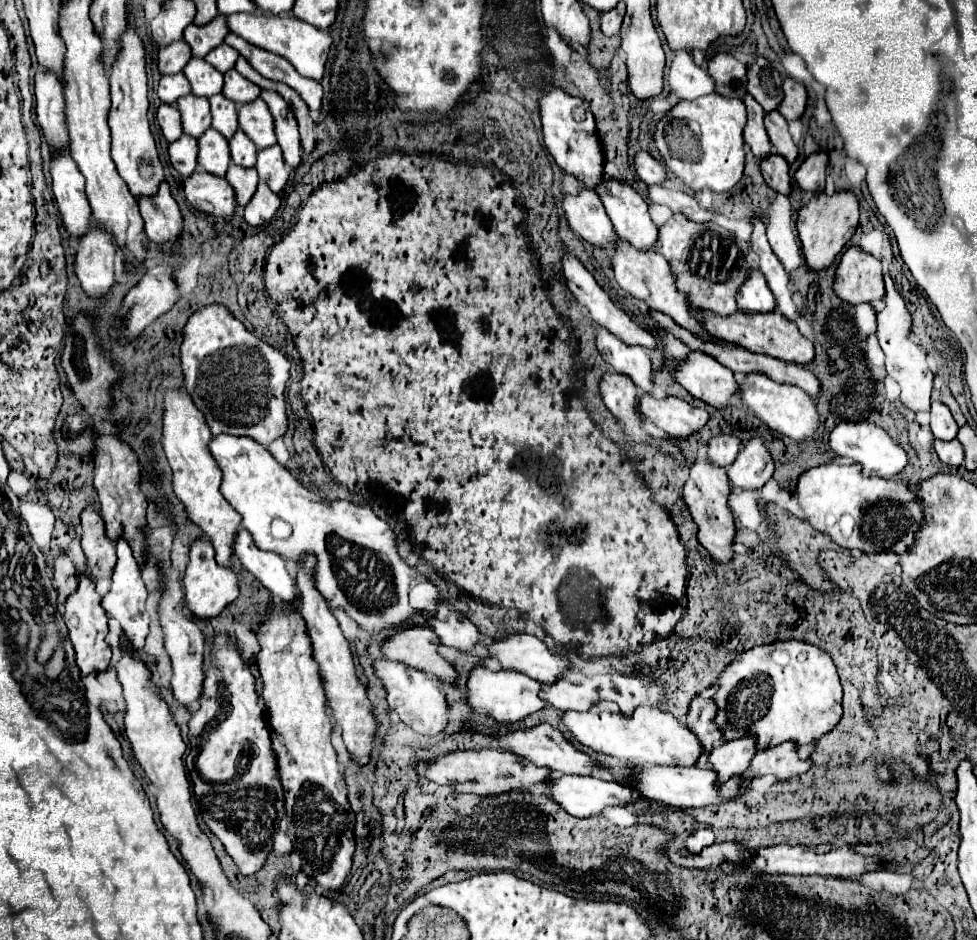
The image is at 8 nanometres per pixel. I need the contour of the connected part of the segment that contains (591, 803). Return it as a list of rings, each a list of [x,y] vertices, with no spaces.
[[[562,776],[562,778],[556,778],[556,782],[548,782],[546,786],[550,788],[548,796],[556,804],[560,804],[568,814],[580,816],[580,818],[598,816],[598,814],[602,814],[604,808],[610,808],[610,806],[628,806],[628,804],[634,802],[632,790],[628,786],[622,786],[618,782],[598,780],[598,778],[592,778],[592,776]]]

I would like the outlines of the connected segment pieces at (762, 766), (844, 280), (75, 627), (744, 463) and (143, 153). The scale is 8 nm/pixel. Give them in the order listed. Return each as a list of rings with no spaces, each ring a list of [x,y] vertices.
[[[782,742],[772,748],[758,750],[750,764],[752,764],[752,770],[748,772],[750,778],[774,774],[780,780],[788,780],[790,776],[804,774],[812,766],[812,760],[810,758],[802,760],[798,756],[796,742]]]
[[[850,246],[836,268],[834,292],[848,304],[874,302],[884,298],[882,262],[872,254]]]
[[[84,574],[78,578],[78,590],[66,600],[66,626],[70,630],[70,642],[76,650],[76,664],[82,670],[82,676],[88,676],[92,672],[106,672],[110,668],[110,660],[112,660],[112,648],[106,642],[108,638],[108,618],[104,608],[100,606],[102,598],[96,592],[94,580]]]
[[[752,438],[738,452],[732,466],[728,466],[728,480],[740,490],[760,490],[774,472],[774,462],[762,442],[762,438]]]
[[[128,26],[128,30],[122,34],[122,56],[116,60],[116,64],[110,70],[110,96],[112,96],[112,108],[110,108],[108,124],[112,130],[112,160],[116,164],[116,170],[124,178],[134,198],[154,196],[158,192],[158,186],[166,178],[146,118],[148,96],[146,96],[144,46],[132,26]]]

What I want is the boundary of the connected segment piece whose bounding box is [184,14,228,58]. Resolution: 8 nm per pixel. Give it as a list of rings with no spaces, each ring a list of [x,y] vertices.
[[[218,14],[218,18],[212,20],[208,26],[188,26],[188,30],[184,32],[184,40],[192,48],[194,58],[204,58],[210,50],[224,42],[226,34],[228,28],[224,26],[224,16]]]

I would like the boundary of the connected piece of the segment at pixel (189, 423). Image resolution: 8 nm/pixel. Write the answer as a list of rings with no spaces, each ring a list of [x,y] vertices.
[[[180,388],[176,392],[166,392],[164,400],[166,400],[166,412],[164,412],[162,446],[168,456],[172,476],[174,476],[172,490],[178,496],[178,500],[184,504],[188,520],[194,522],[196,526],[200,526],[204,536],[210,538],[210,542],[216,550],[216,562],[220,562],[220,566],[232,568],[234,542],[236,542],[236,534],[240,530],[240,514],[220,494],[222,470],[208,448],[208,444],[212,440],[210,428],[202,416],[202,412],[198,412],[198,408],[190,402],[188,392],[184,388]]]

